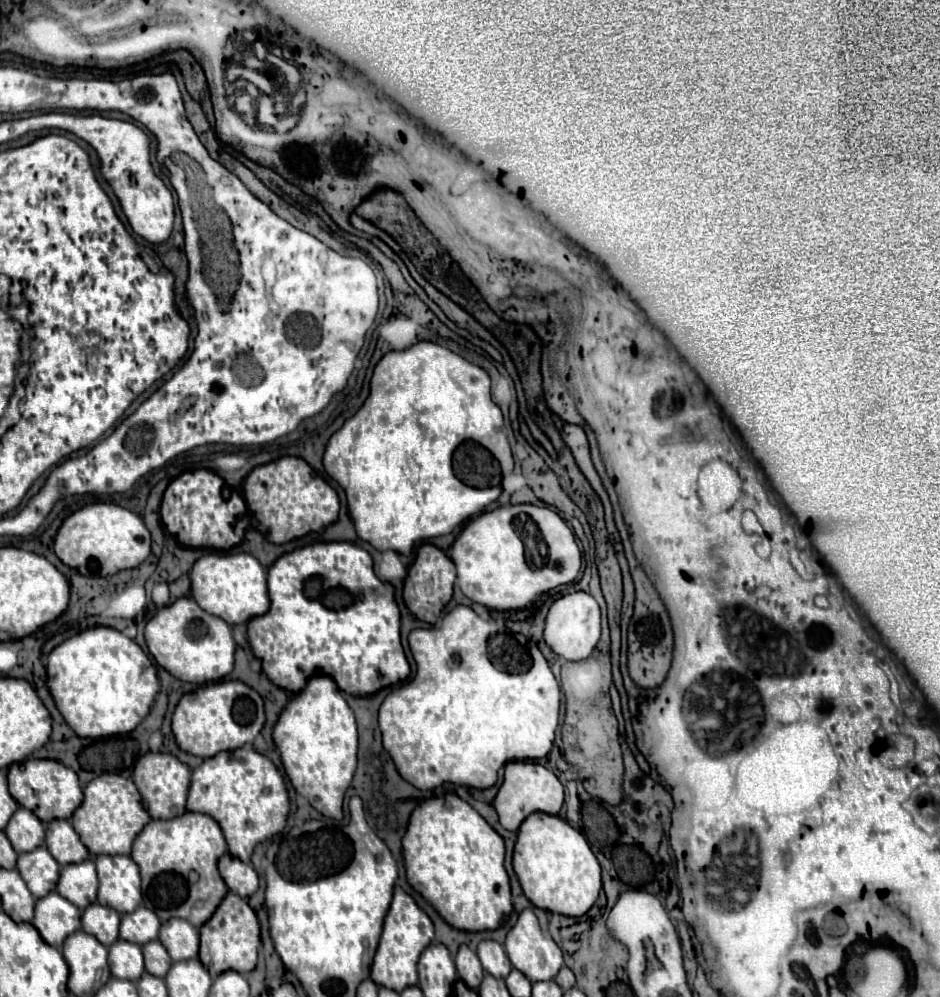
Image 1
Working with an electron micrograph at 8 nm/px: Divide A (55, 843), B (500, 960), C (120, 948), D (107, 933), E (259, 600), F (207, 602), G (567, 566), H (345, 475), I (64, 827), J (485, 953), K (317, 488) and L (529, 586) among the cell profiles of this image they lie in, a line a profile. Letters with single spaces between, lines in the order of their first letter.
A I
B J
C
D
E F
G L
H
K

